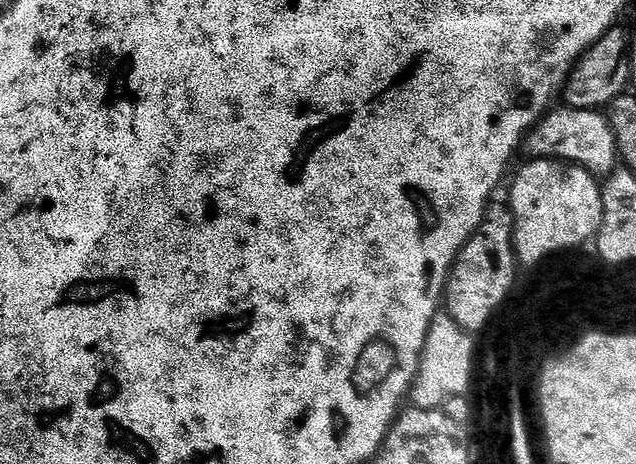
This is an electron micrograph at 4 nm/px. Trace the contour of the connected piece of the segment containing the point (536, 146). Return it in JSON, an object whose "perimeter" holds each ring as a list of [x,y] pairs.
{"perimeter":[[[567,105],[559,106],[534,122],[525,133],[522,139],[523,153],[530,157],[562,159],[588,167],[598,175],[611,176],[617,168],[616,155],[619,156],[620,151],[617,136],[607,116],[591,108],[572,109]]]}

